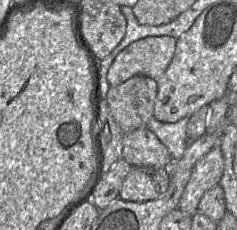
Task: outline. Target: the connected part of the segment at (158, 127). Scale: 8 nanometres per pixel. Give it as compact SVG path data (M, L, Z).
M153 116L148 121L146 128L166 146L173 161L178 162L190 143L187 137L188 122L189 118L183 118L175 123L163 123Z

